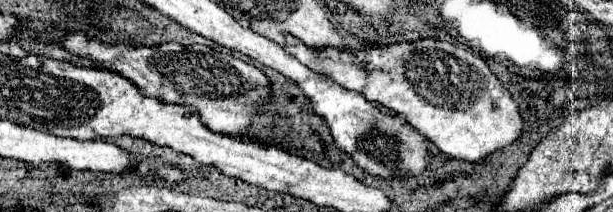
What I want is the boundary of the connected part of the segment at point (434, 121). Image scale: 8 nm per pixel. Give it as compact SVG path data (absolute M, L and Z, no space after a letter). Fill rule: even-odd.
M287 35L283 49L293 55L299 63L309 67L319 75L327 75L337 85L347 91L361 93L367 101L385 105L397 115L403 115L411 127L415 127L423 137L427 137L441 153L453 159L463 159L469 163L477 163L489 153L503 149L513 143L523 133L523 119L519 115L519 107L513 101L511 93L501 85L501 81L491 73L487 63L453 43L439 39L419 39L407 43L391 43L391 45L367 45L365 49L311 49L297 41L297 37Z

